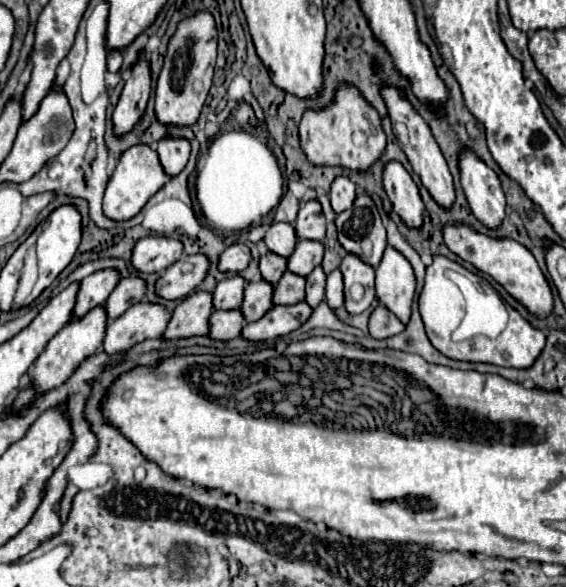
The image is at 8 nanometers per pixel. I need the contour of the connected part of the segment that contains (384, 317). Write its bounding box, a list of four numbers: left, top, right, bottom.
[370,306,406,340]

